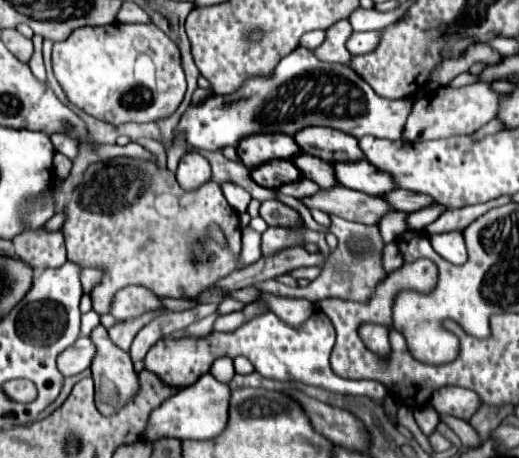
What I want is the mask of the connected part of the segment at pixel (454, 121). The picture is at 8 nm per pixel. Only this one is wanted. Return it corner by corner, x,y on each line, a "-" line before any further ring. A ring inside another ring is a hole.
474,83
474,85
460,87
460,89
440,87
424,97
420,97
414,103
406,129
404,129
404,139
428,141
428,139
446,139
446,137
454,137
454,135
470,135
496,117
498,103
500,103
500,95
494,93
490,89
490,85
486,85
486,83

